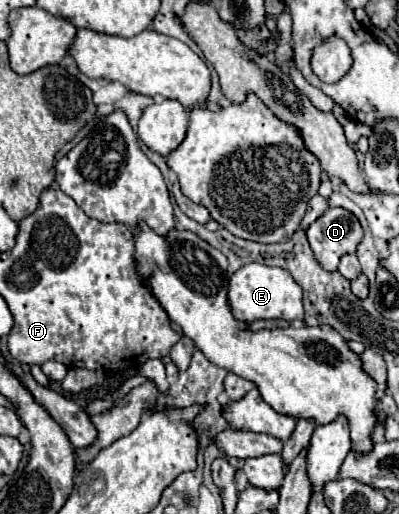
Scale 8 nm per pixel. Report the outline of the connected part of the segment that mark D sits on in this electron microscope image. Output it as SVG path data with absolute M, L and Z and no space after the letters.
M328 208L308 230L308 242L318 264L334 272L344 254L354 254L362 240L362 226L344 208Z

